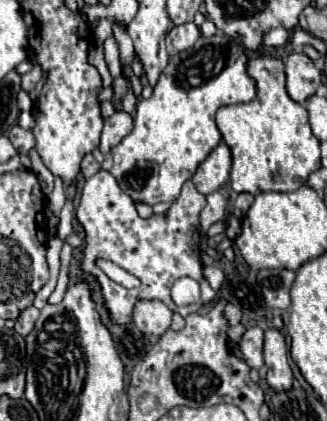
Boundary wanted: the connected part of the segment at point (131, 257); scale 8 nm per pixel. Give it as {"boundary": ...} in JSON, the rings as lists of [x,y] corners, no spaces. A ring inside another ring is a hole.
{"boundary":[[[100,169],[96,175],[88,177],[82,189],[82,201],[76,211],[78,221],[84,225],[86,231],[86,245],[84,245],[84,271],[92,273],[102,287],[102,295],[106,307],[116,323],[128,323],[132,307],[138,299],[160,299],[172,311],[182,313],[184,317],[192,311],[198,311],[204,303],[210,303],[216,293],[202,277],[202,261],[200,261],[200,233],[198,233],[198,213],[204,209],[206,197],[196,191],[192,181],[186,181],[182,187],[182,195],[172,203],[172,207],[162,213],[154,215],[152,219],[140,219],[134,207],[134,201],[118,187],[116,179]],[[96,259],[108,259],[116,265],[124,267],[128,273],[140,279],[140,287],[126,289],[106,277],[102,269],[96,267]],[[180,277],[192,277],[200,283],[202,297],[198,303],[190,307],[178,307],[170,299],[170,287]]]}

